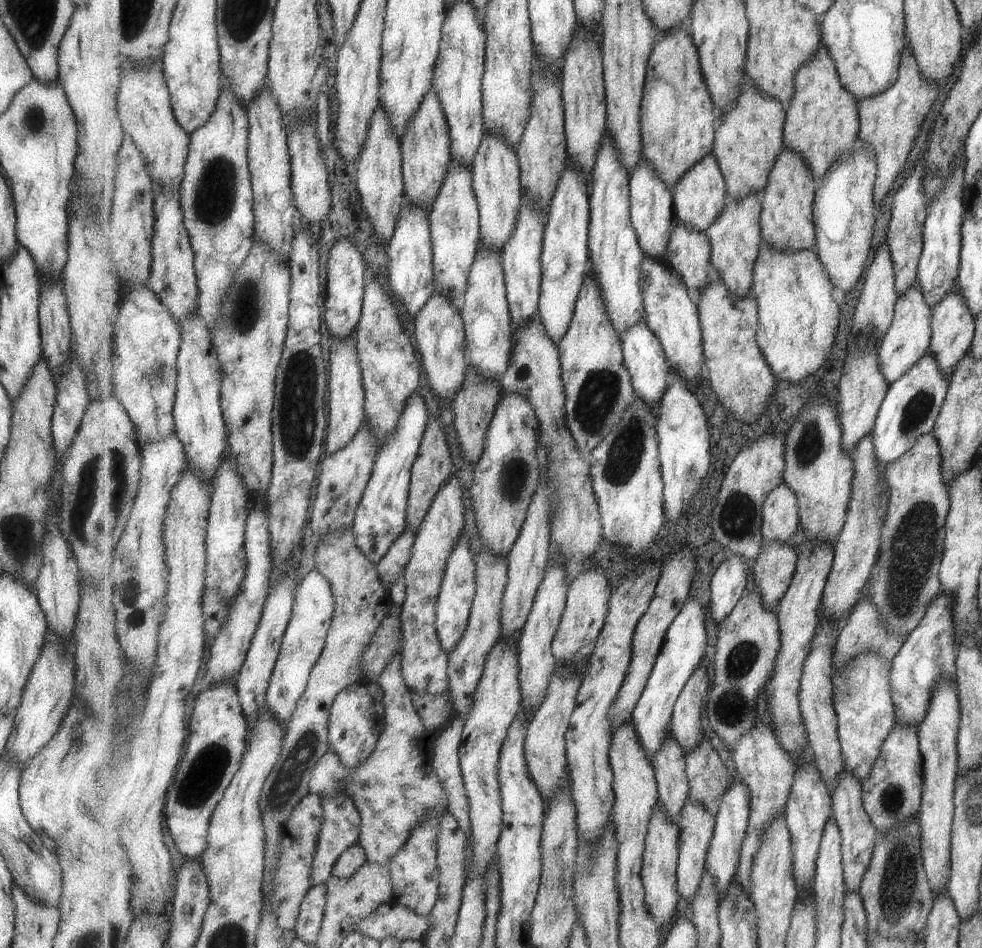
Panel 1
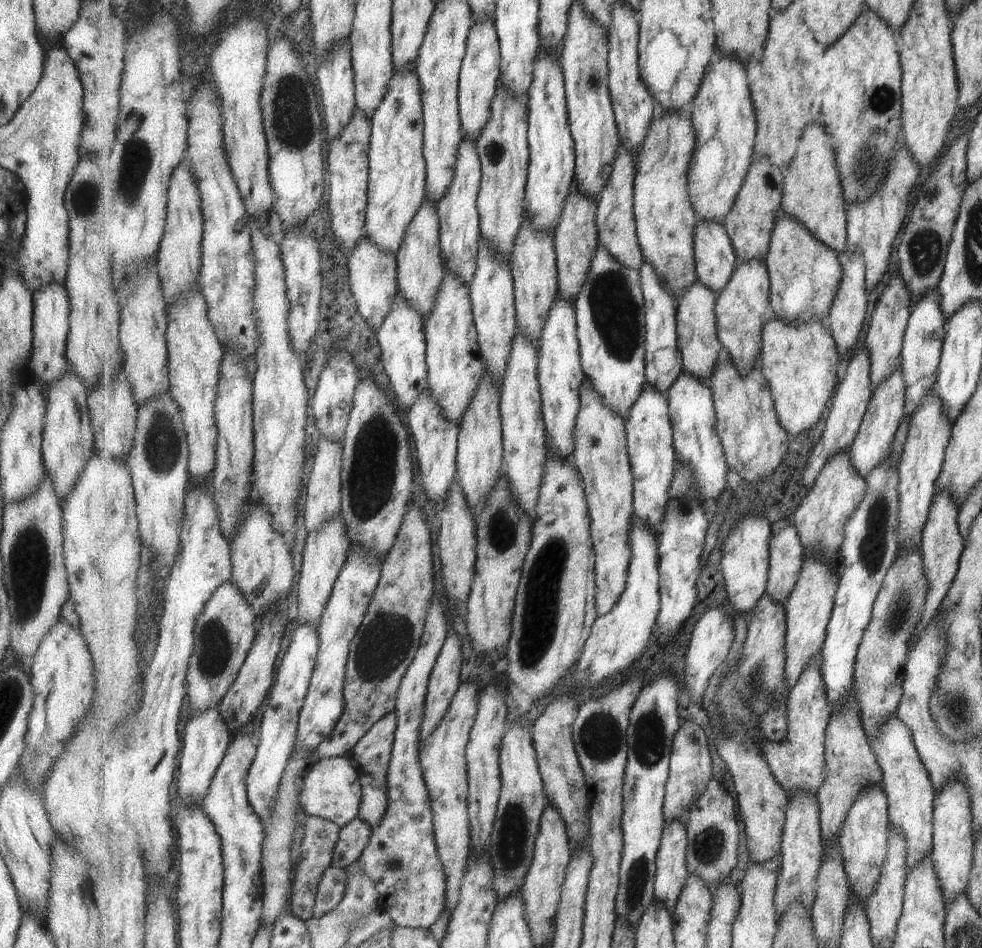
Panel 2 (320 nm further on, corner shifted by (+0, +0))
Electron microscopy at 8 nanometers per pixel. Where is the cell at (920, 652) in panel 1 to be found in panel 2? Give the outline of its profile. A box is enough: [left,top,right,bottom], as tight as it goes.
[870,714,934,873]

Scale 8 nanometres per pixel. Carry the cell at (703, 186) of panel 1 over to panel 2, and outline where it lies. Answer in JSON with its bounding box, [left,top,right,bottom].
[694,220,739,293]

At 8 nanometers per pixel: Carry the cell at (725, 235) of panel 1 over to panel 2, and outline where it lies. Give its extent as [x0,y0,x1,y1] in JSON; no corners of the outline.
[717,260,776,377]

